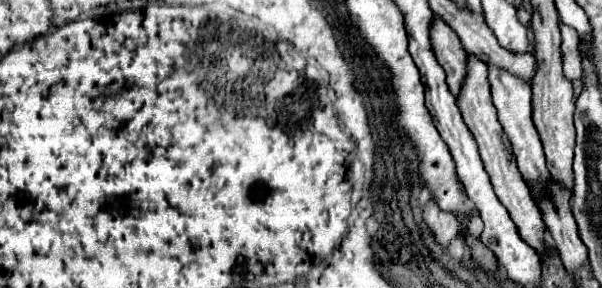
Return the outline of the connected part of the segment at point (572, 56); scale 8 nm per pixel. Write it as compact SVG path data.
M560 23L562 31L562 59L564 59L564 75L570 81L582 79L582 53L578 51L578 35L574 35L572 27Z

